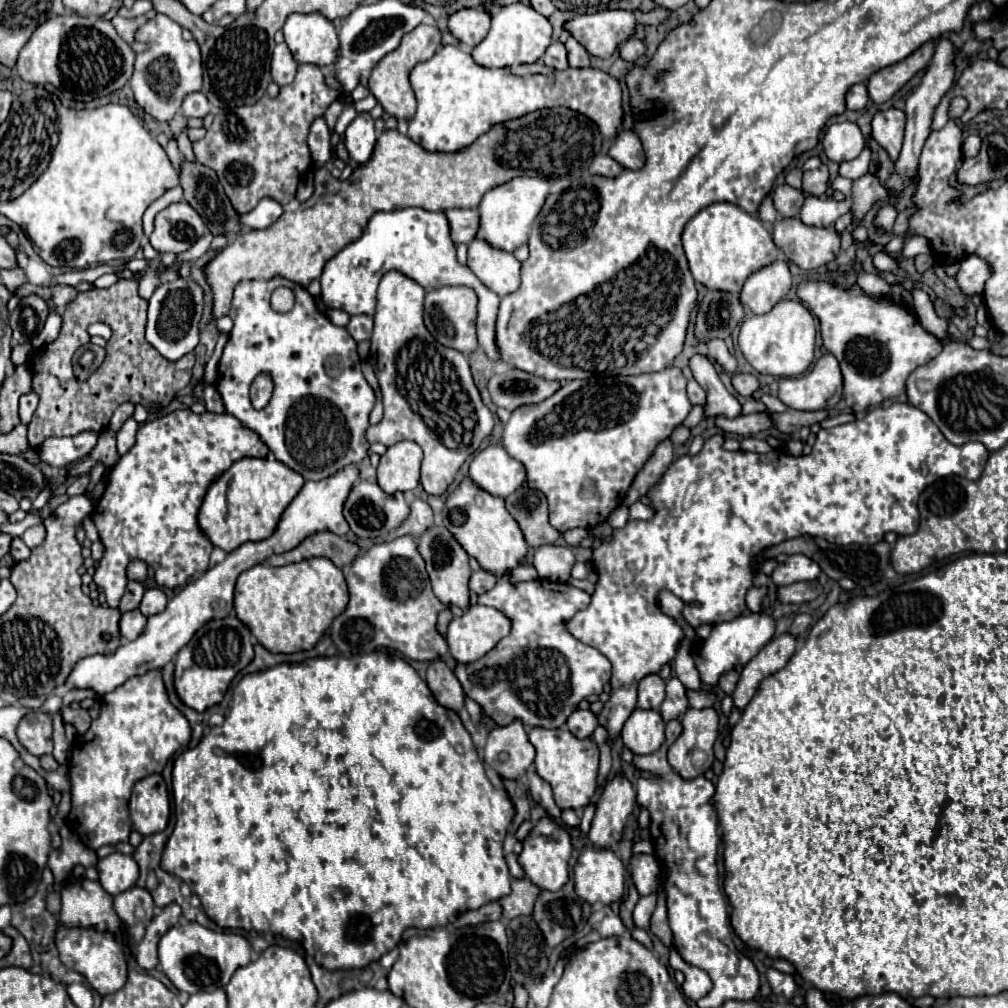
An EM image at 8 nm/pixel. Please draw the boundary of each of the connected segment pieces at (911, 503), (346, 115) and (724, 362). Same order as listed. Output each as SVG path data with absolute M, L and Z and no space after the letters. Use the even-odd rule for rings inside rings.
M895 402L895 404L889 404L889 406L877 406L873 410L867 412L867 416L863 420L853 420L849 424L841 424L841 426L835 426L835 428L829 428L829 430L819 430L817 434L817 442L813 446L813 452L809 456L789 456L785 452L779 452L779 450L773 450L769 454L753 454L753 452L743 452L743 450L737 450L737 452L727 452L721 448L723 444L723 436L721 434L715 434L713 438L709 438L703 446L703 450L695 456L691 454L685 454L681 458L677 458L669 470L663 474L661 482L649 490L649 498L651 498L651 508L655 510L655 516L649 520L649 522L627 522L625 528L621 530L613 530L613 542L603 542L595 552L593 552L593 562L595 562L595 568L597 568L597 574L599 574L599 582L595 586L595 594L591 598L591 604L585 608L585 610L579 610L571 620L565 622L565 628L567 632L577 638L579 642L583 644L589 644L597 650L601 650L613 664L613 678L611 678L611 694L609 694L609 700L603 704L603 710L597 714L597 720L599 720L599 726L603 726L607 730L607 736L609 736L609 744L615 742L615 738L619 736L623 724L627 722L627 718L633 714L635 710L635 704L637 704L637 684L649 676L649 674L657 674L661 670L663 664L671 662L673 660L673 652L677 650L677 644L679 640L683 638L683 632L681 628L669 618L665 616L659 606L657 606L657 594L659 594L659 588L663 590L671 590L677 598L683 600L683 618L693 626L701 626L701 624L719 624L719 622L725 622L729 618L737 618L741 614L741 610L745 608L745 594L747 590L751 588L753 584L753 568L751 568L751 560L753 556L771 546L771 544L779 544L783 540L789 540L789 538L797 538L797 536L803 536L803 534L809 534L809 536L819 536L819 538L825 538L833 544L867 544L867 546L873 546L877 542L883 540L883 536L887 532L895 532L895 534L913 534L917 530L917 498L921 494L921 490L929 484L933 484L937 478L943 478L943 476L963 476L967 480L979 480L983 468L985 468L985 462L989 458L989 450L985 450L985 446L981 446L981 442L967 442L963 446L955 446L951 442L947 442L947 438L941 434L941 430L933 424L933 420L919 408L915 406L909 406L909 404L901 404L901 402ZM689 490L695 490L693 498L689 500L687 504L687 492Z
M347 106L345 108L345 112L341 114L341 118L337 120L337 126L335 126L335 132L339 134L339 136L343 136L345 134L345 128L353 122L357 118L357 112L355 112L355 108L353 106Z
M715 338L713 342L707 344L707 348L709 348L709 358L711 358L713 362L717 362L725 372L733 374L733 372L737 370L737 360L729 354L729 350L727 350L727 346L725 346L723 340Z

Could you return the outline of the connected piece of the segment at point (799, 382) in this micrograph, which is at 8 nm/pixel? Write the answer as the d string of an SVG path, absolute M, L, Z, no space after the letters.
M823 354L809 374L779 380L779 400L795 410L821 410L843 398L843 374L833 354Z

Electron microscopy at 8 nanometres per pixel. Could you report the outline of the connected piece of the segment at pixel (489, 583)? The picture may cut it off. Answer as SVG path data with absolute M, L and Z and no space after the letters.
M477 570L473 572L471 580L469 580L469 590L471 592L477 592L477 594L483 594L483 592L489 592L493 586L495 586L497 578L485 570Z

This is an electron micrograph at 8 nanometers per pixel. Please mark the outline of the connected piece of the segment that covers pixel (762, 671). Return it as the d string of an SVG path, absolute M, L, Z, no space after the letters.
M783 634L771 640L753 660L749 660L749 664L745 664L741 680L733 692L733 706L739 712L743 712L749 700L759 692L759 684L787 664L793 650L795 650L795 638L791 634Z

